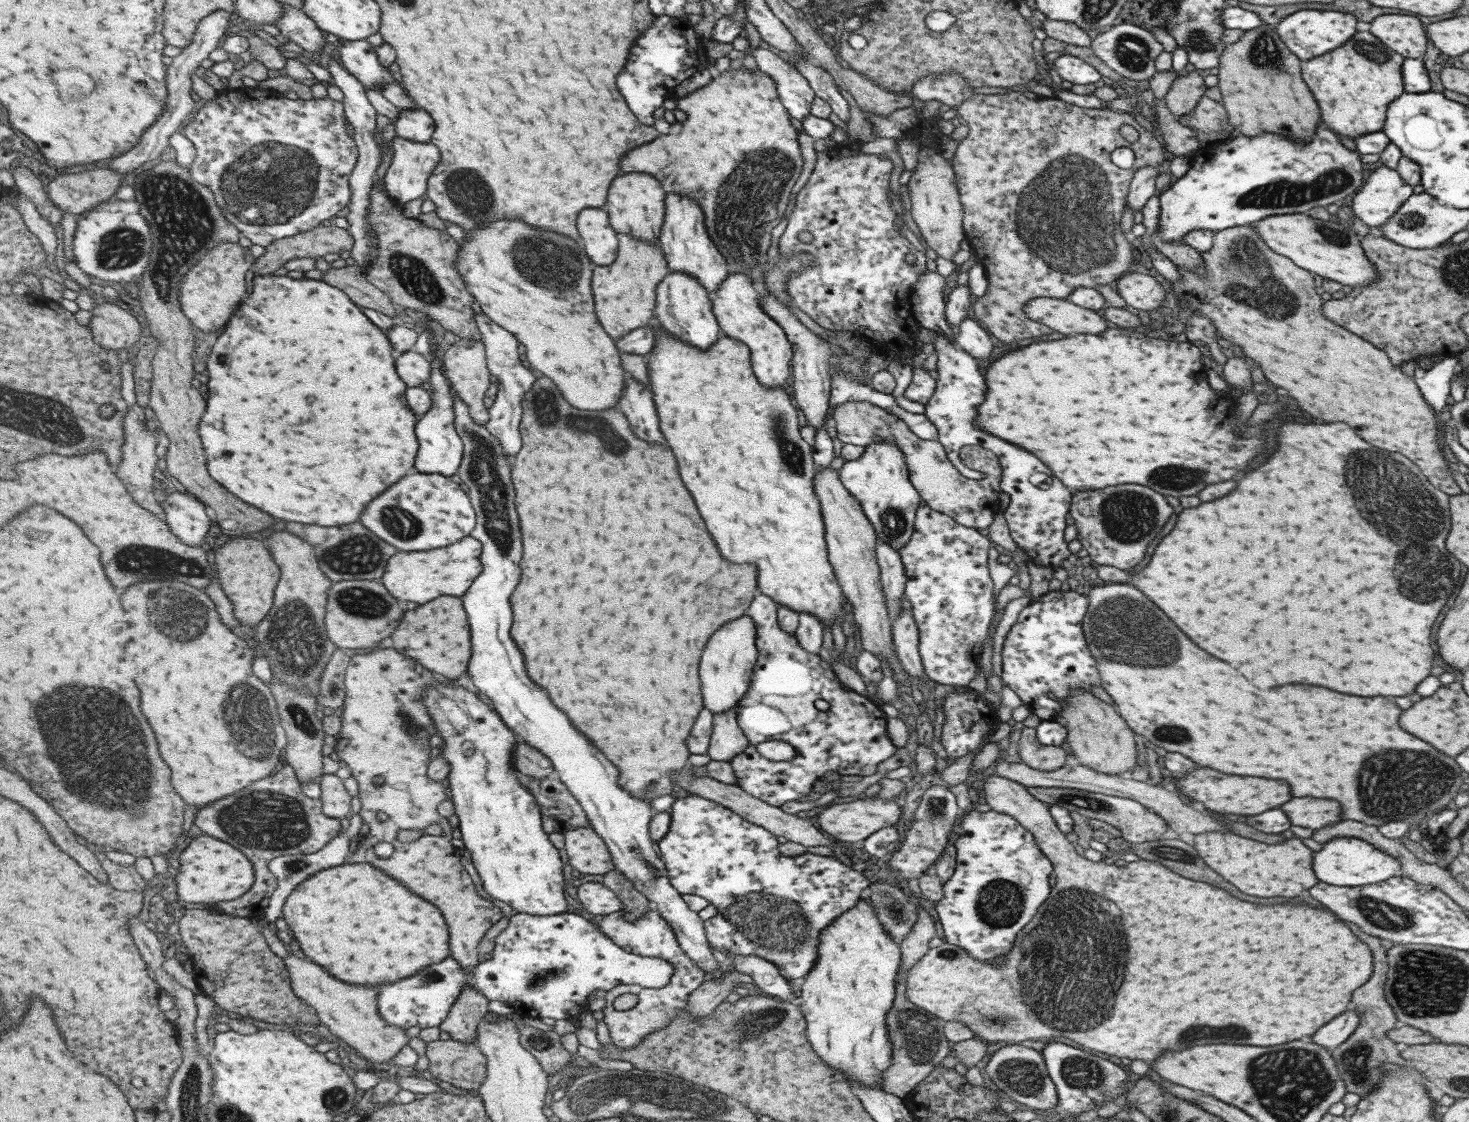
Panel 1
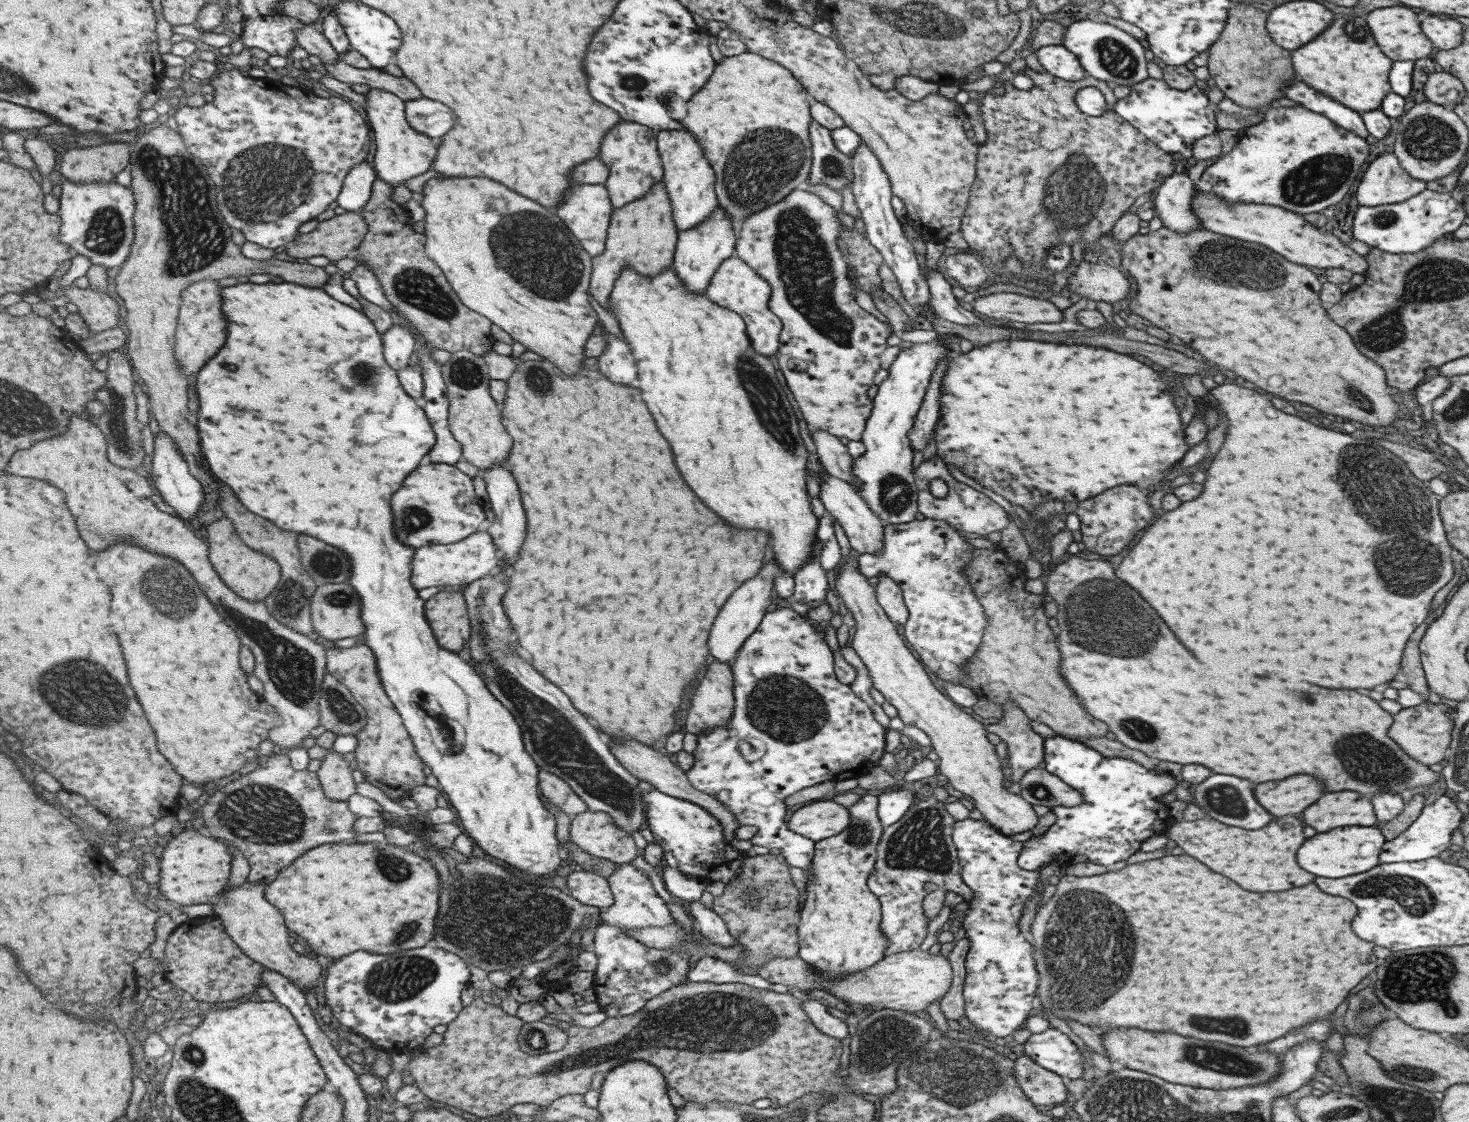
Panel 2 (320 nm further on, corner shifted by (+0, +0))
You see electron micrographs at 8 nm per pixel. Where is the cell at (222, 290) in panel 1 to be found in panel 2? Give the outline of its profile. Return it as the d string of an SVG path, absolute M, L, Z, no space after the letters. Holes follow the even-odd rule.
M203 280L192 284L183 295L183 304L178 318L176 359L186 374L197 374L225 344L227 340L227 322L223 318L223 298L221 286L213 280Z

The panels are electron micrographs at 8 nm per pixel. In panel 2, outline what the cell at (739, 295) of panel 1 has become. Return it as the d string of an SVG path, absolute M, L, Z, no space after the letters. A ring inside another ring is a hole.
M735 255L723 260L705 287L704 295L720 307L736 312L746 326L747 338L751 346L763 356L771 356L779 346L779 334L782 324L780 320L768 309L767 301L771 294L769 283L763 280L751 268L747 267Z

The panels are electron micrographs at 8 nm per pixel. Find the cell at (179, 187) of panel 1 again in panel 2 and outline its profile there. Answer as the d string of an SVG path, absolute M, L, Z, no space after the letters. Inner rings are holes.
M162 123L148 132L141 133L137 145L132 147L131 187L136 199L135 241L132 244L130 256L114 278L117 297L124 308L123 324L127 334L124 351L127 352L134 373L141 378L147 387L149 398L149 415L159 426L159 431L166 432L177 443L179 450L185 455L193 454L201 460L201 446L197 438L197 428L189 424L189 398L187 398L186 372L182 371L174 344L177 342L178 318L183 304L183 293L193 282L199 280L221 280L238 276L253 276L253 274L273 274L283 276L285 282L307 284L313 288L321 288L333 276L327 274L324 268L311 266L303 261L285 262L279 258L261 261L247 258L242 253L231 236L233 228L227 225L218 202L218 192L215 181L207 172L207 167L196 161L185 144L185 139L179 130L171 130L167 123Z

